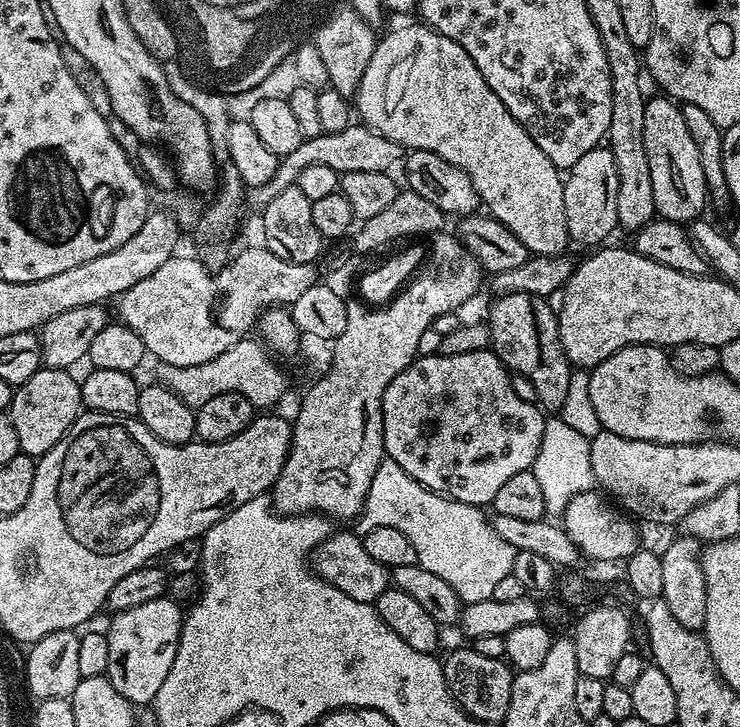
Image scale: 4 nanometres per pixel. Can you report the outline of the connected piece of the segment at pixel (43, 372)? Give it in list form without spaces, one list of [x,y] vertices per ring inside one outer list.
[[[41,366],[24,384],[12,393],[12,405],[6,413],[14,426],[20,452],[25,456],[39,458],[45,456],[66,430],[75,422],[82,411],[80,399],[80,380],[72,377],[71,371],[63,368],[45,368]]]

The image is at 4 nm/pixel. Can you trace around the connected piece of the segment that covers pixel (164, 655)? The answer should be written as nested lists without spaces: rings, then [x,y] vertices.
[[[169,598],[145,602],[142,606],[134,606],[134,610],[122,610],[111,617],[112,625],[106,628],[110,642],[110,666],[106,675],[114,690],[118,690],[118,694],[122,694],[122,698],[129,700],[133,706],[151,705],[158,690],[162,690],[162,682],[166,682],[166,674],[170,674],[170,666],[174,666],[174,654],[178,654],[184,618],[181,605]]]

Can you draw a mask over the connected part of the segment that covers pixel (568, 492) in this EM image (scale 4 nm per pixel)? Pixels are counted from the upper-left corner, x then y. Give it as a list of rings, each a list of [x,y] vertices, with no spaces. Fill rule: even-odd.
[[[558,416],[549,417],[544,424],[542,446],[536,455],[532,471],[542,485],[546,500],[545,511],[552,516],[563,515],[570,501],[578,494],[593,491],[596,479],[590,464],[591,439],[583,437]]]

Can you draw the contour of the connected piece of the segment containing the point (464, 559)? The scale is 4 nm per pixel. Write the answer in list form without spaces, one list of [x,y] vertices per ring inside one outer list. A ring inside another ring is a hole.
[[[385,458],[370,482],[358,524],[364,530],[389,526],[403,532],[404,528],[412,528],[410,542],[432,540],[432,536],[436,536],[436,540],[444,540],[444,544],[448,544],[448,564],[464,564],[464,584],[480,580],[480,584],[476,584],[476,598],[484,601],[491,599],[496,585],[504,577],[511,575],[517,551],[498,537],[489,517],[483,512],[477,505],[460,503],[423,488],[410,478],[410,474],[406,474],[406,470],[402,470],[402,466],[398,466],[398,462]],[[424,528],[428,528],[428,532],[424,532]]]

